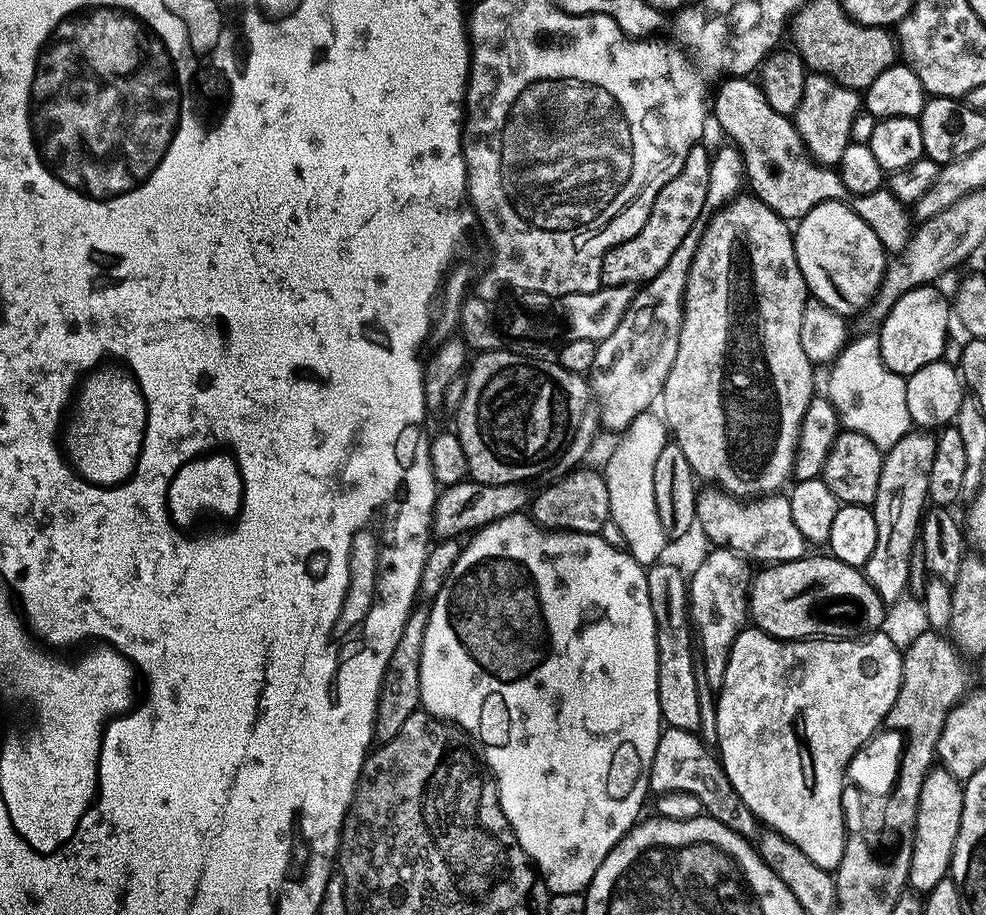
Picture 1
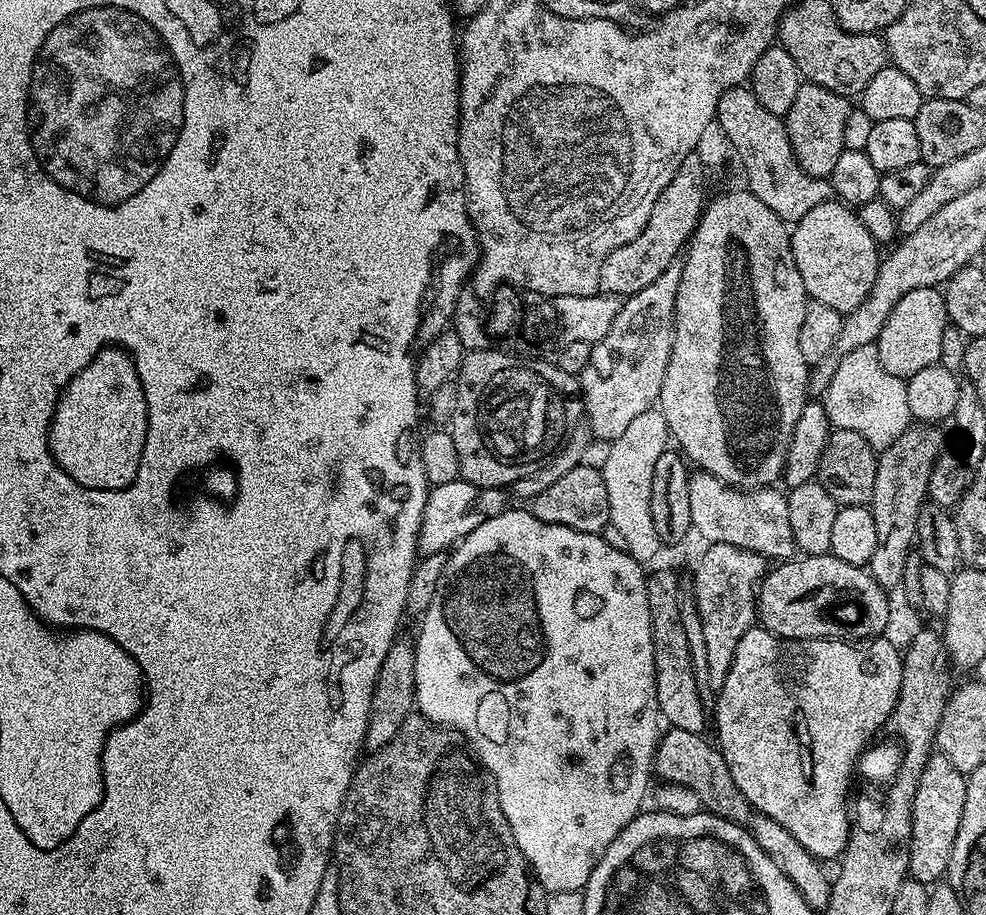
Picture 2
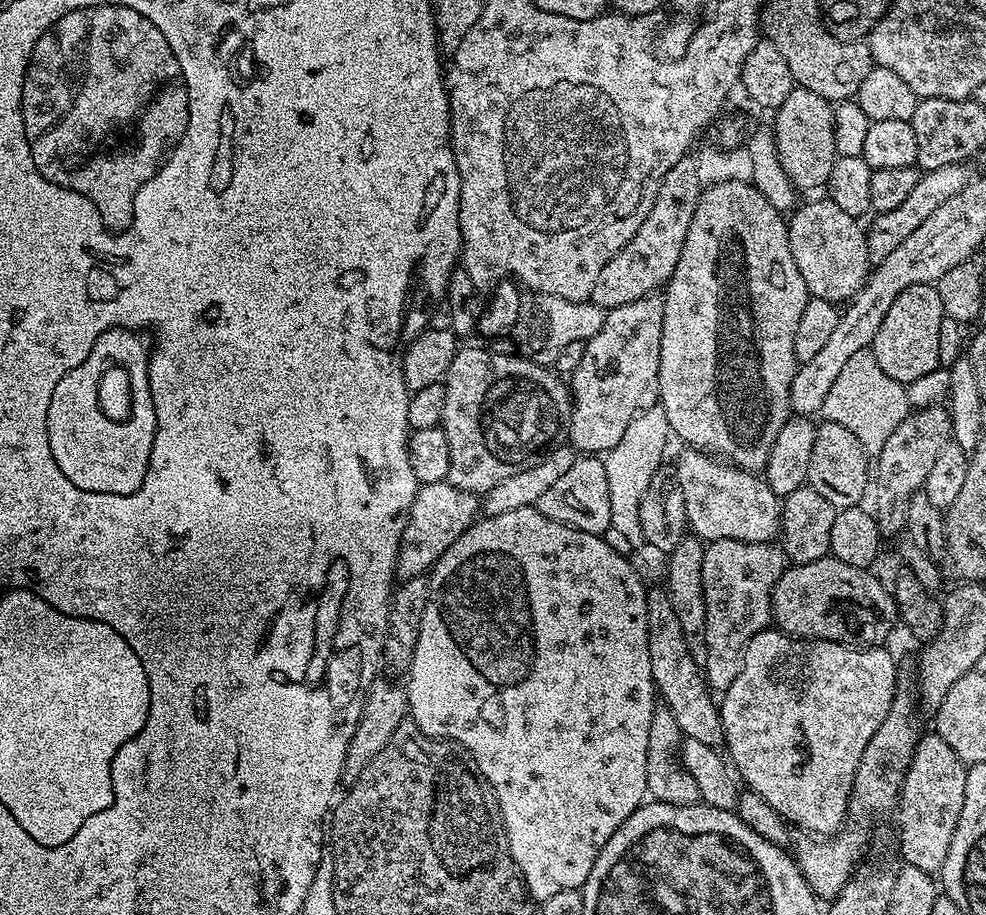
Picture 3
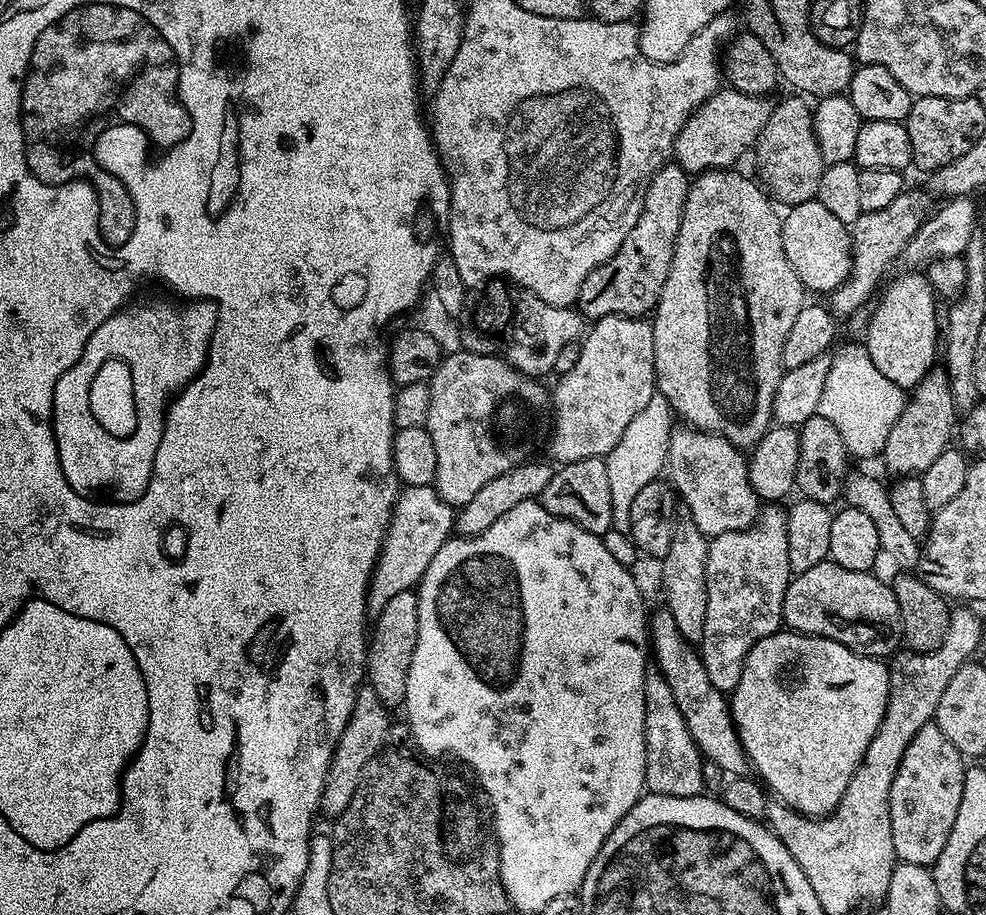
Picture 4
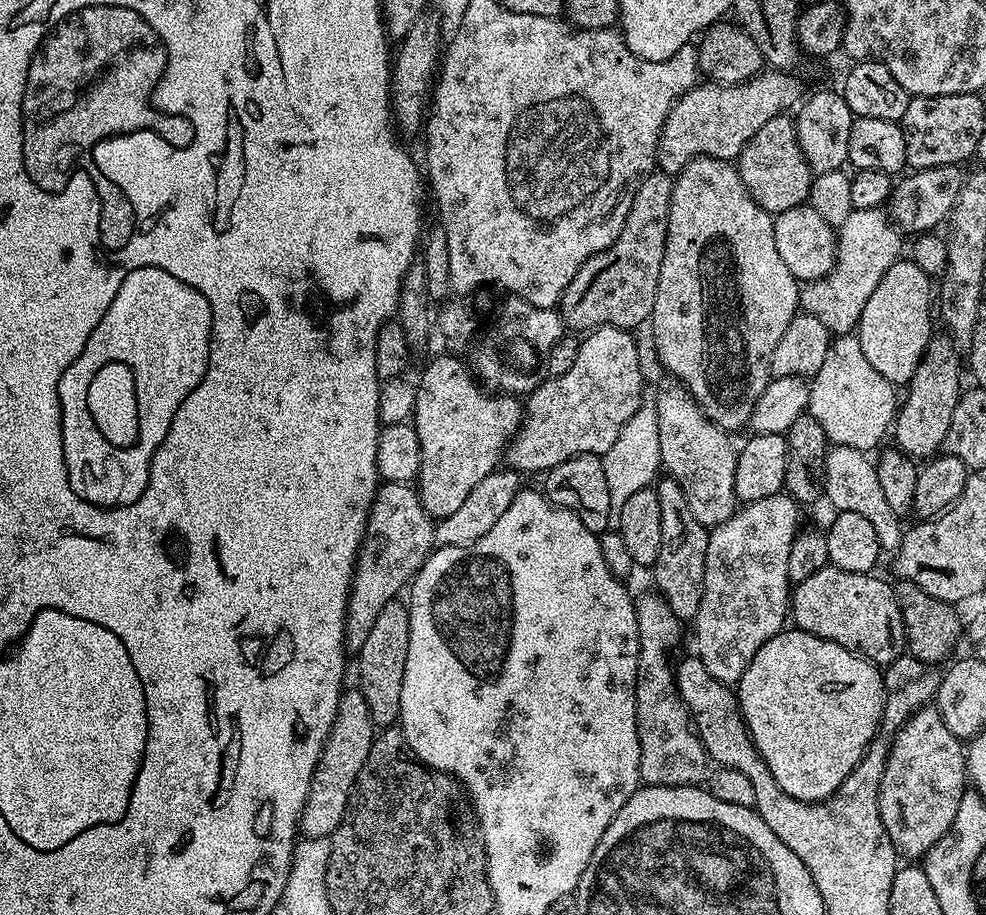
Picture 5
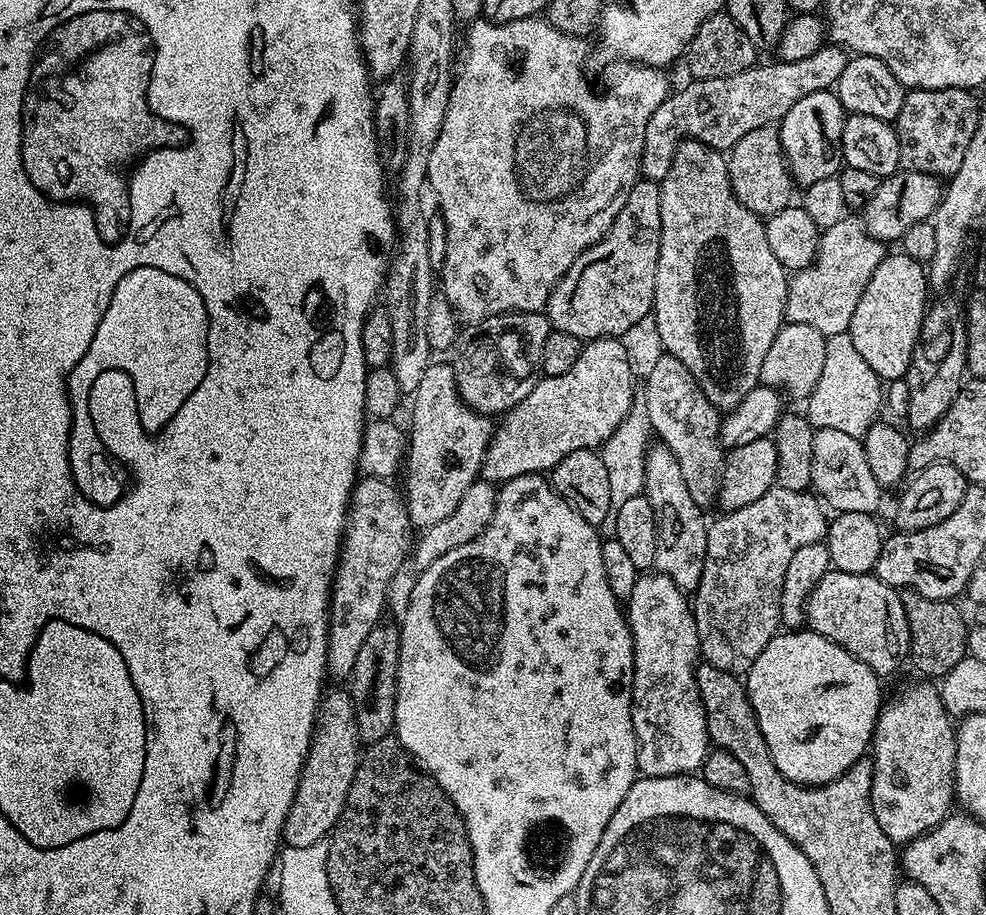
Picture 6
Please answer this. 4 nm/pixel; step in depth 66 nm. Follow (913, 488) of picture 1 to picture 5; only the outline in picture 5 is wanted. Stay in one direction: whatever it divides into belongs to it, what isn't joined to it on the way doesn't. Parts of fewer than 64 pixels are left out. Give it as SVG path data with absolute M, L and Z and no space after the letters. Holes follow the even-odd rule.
M933 335L906 385L908 393L905 396L903 393L894 421L894 444L905 456L932 458L943 447L954 418L954 406L958 406L962 395L960 368L962 372L962 356L956 351L952 337Z

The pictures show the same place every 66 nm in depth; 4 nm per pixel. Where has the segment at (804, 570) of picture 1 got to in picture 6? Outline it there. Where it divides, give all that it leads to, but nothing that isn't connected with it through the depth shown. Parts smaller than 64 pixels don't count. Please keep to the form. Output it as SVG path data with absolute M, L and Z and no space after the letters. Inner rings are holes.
M830 570L808 596L806 624L811 631L822 634L822 638L830 638L830 642L842 646L854 654L854 658L866 662L866 666L870 666L870 670L874 670L877 676L887 678L891 672L899 670L900 663L909 659L908 626L900 595L897 589L886 586L886 582L874 574L846 574Z

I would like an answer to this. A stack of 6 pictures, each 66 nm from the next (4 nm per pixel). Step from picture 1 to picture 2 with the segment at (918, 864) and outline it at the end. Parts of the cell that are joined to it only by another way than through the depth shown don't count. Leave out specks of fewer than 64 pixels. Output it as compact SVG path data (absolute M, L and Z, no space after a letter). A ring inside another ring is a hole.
M939 754L929 756L912 799L908 876L920 884L932 886L947 877L954 838L958 838L958 826L962 822L962 810L966 806L967 785L965 773L959 772L950 758Z

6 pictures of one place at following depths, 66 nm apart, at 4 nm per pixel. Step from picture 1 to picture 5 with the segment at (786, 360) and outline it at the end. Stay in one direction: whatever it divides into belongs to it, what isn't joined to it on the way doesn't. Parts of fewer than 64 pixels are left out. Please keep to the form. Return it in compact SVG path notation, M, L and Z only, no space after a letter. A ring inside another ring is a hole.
M696 156L685 165L684 169L675 173L670 194L670 218L666 230L666 250L662 258L662 270L658 274L658 294L654 298L654 310L650 317L652 324L652 344L656 347L656 356L662 367L668 371L669 377L675 378L687 388L700 409L720 428L729 434L736 434L740 427L747 425L752 416L755 404L766 390L772 376L772 355L774 346L778 346L778 338L786 334L786 326L798 314L800 308L801 285L786 270L782 257L774 247L774 216L762 210L754 198L746 190L740 177L739 167L727 160L715 160L714 157Z

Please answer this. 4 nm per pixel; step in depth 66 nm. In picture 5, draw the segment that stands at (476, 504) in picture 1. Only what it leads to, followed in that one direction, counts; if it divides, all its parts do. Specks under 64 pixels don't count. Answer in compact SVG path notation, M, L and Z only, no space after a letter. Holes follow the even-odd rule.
M408 482L381 483L372 501L372 511L368 513L368 530L360 545L360 555L356 557L356 572L348 595L344 643L349 653L359 653L382 606L397 599L403 588L405 591L406 585L432 555L435 544L436 524L422 506L419 491Z

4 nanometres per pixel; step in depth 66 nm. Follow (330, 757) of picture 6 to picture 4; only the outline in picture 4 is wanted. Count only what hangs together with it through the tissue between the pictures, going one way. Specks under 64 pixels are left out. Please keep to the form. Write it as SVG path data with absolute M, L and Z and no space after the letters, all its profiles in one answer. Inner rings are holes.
M361 686L356 695L354 710L350 714L350 722L346 730L342 730L342 738L332 752L332 761L320 799L320 812L323 815L335 818L346 810L346 806L350 806L350 798L354 798L354 790L358 790L362 770L366 770L370 761L379 752L383 752L389 743L388 731L392 728L392 720L388 716L391 716L390 709L382 702L382 698L378 698L372 688Z

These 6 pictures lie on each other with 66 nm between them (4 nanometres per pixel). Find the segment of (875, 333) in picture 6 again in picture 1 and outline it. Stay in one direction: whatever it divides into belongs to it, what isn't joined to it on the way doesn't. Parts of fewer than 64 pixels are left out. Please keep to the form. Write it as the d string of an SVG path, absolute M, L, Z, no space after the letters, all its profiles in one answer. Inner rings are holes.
M936 286L915 288L898 302L882 318L884 324L878 329L882 362L894 370L894 374L907 378L927 363L939 361L948 344L948 320L950 324L950 300Z

